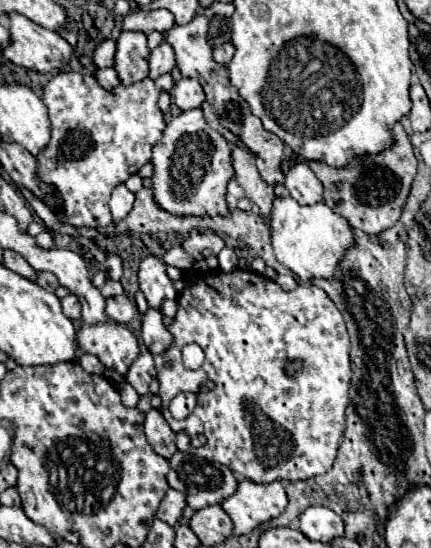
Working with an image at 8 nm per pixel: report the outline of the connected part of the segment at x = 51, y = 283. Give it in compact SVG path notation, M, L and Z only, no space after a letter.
M37 272L37 280L35 280L41 288L45 288L47 292L55 292L59 282L55 280L55 276L51 276L49 272Z

